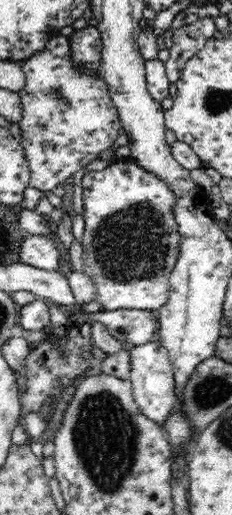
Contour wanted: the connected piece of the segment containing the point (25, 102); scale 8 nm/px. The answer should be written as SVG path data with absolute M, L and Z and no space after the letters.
M60 34L53 36L43 51L31 55L20 66L26 82L23 89L18 91L22 103L22 119L18 124L21 127L20 142L30 169L30 185L42 192L53 191L58 185L64 184L75 171L85 168L99 153L113 145L119 137L121 121L109 95L107 82L100 75L101 71L93 76L87 72L79 72L77 66L73 67L69 37Z

